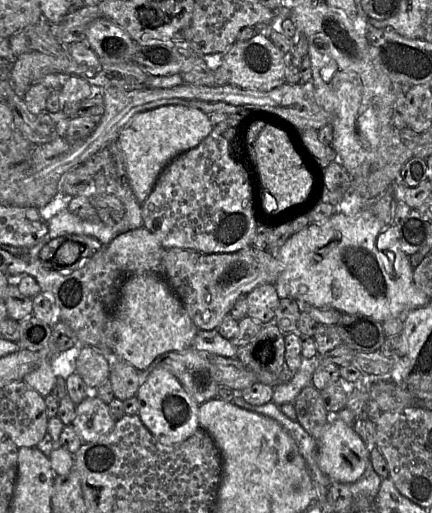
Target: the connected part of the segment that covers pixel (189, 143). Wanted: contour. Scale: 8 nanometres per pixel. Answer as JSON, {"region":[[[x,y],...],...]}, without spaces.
{"region":[[[163,105],[136,113],[119,132],[117,142],[123,153],[126,176],[137,200],[143,204],[162,170],[179,154],[196,147],[213,130],[209,115],[183,105]]]}

